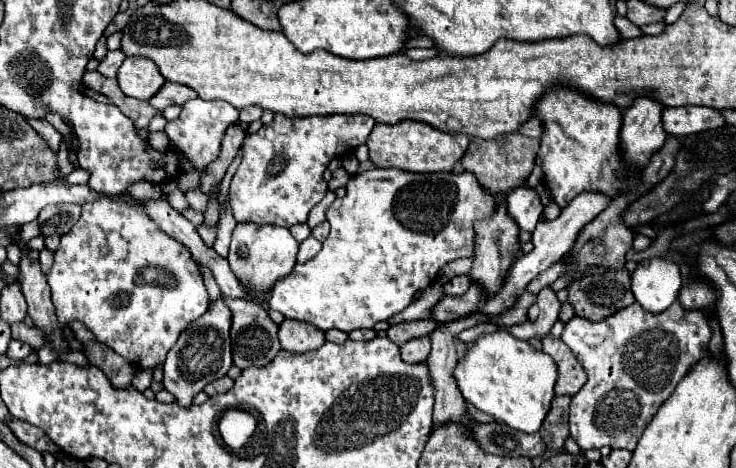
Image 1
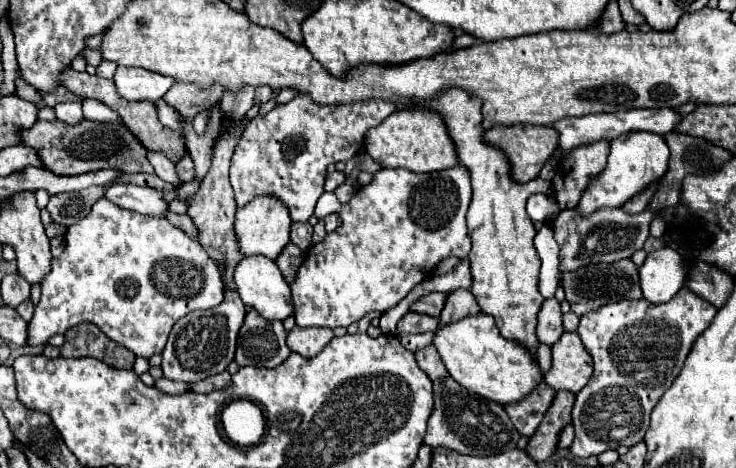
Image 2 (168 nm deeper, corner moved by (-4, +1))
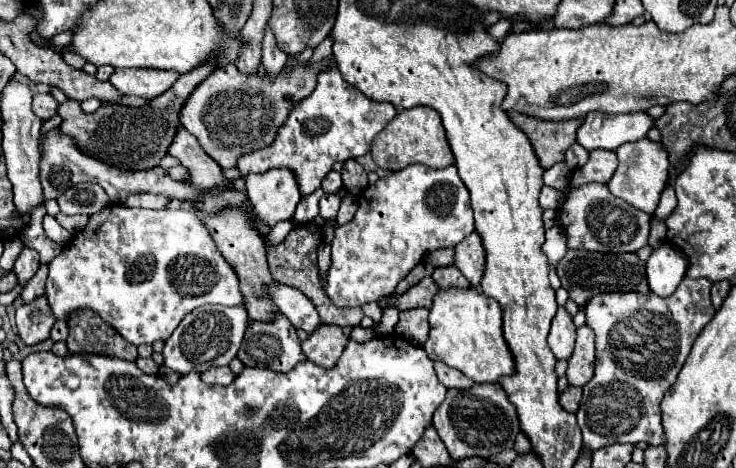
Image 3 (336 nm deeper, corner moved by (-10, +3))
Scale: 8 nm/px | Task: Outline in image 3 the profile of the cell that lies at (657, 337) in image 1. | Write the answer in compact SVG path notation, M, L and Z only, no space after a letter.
M685 278L679 284L677 292L661 298L657 294L639 294L639 292L615 292L593 296L583 308L587 314L587 326L597 336L597 354L595 354L595 376L583 386L583 400L577 410L577 424L583 434L583 446L591 452L613 446L613 444L663 444L663 428L659 416L659 404L677 380L689 350L703 330L703 326L715 316L715 306L709 298L711 280L707 278Z

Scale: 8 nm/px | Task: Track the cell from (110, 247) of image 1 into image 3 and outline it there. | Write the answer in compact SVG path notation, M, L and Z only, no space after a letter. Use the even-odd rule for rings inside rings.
M115 202L107 204L97 214L91 214L85 228L77 232L61 254L51 260L47 276L47 302L57 320L67 320L72 312L89 308L127 342L139 346L153 344L157 340L165 342L183 316L203 304L237 306L243 304L243 298L233 268L223 260L207 228L203 228L199 216L195 216L189 206L183 206L181 210L145 210ZM177 288L183 288L183 296Z

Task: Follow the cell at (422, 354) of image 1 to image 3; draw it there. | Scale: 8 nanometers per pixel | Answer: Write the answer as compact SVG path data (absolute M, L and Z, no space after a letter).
M435 360L435 372L437 372L439 382L445 388L471 388L475 384L473 380L467 380L459 370L443 364L441 360Z

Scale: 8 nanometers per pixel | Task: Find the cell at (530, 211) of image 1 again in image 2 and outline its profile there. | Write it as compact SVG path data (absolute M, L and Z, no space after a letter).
M533 194L527 200L527 212L533 222L549 222L561 212L561 208L555 198L549 198L545 194Z

